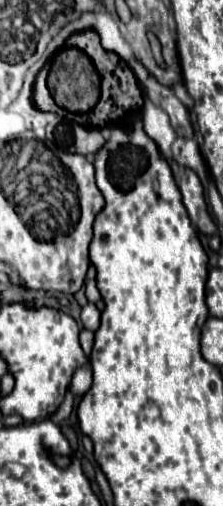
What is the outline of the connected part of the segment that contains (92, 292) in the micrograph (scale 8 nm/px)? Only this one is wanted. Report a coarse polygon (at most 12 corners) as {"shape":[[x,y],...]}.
{"shape":[[92,264],[87,272],[87,300],[97,302],[101,294],[95,284],[95,268]]}

